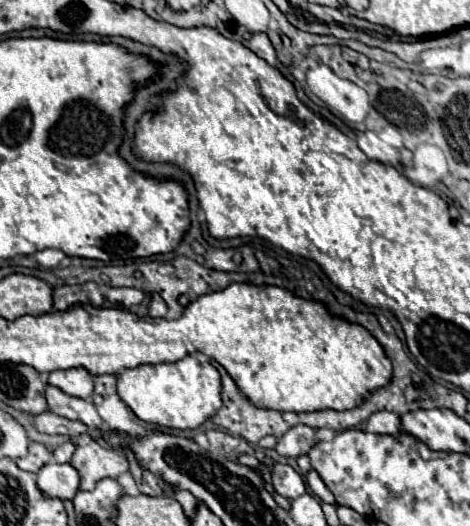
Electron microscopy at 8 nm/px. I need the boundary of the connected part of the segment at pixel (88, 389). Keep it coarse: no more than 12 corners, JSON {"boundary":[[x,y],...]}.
{"boundary":[[84,367],[52,371],[48,383],[88,399],[92,375]]}

